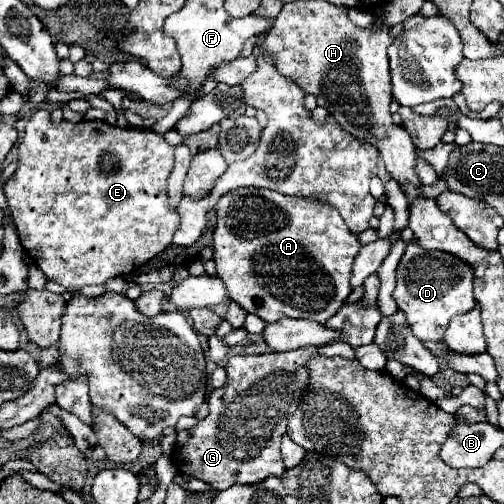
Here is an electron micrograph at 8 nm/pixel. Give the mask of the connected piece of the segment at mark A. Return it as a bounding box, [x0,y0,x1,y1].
[212,187,362,323]

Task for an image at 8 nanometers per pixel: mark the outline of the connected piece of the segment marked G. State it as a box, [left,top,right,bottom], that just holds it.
[174,347,320,489]

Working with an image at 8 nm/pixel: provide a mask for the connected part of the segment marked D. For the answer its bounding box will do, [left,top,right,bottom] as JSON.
[394,243,476,343]

